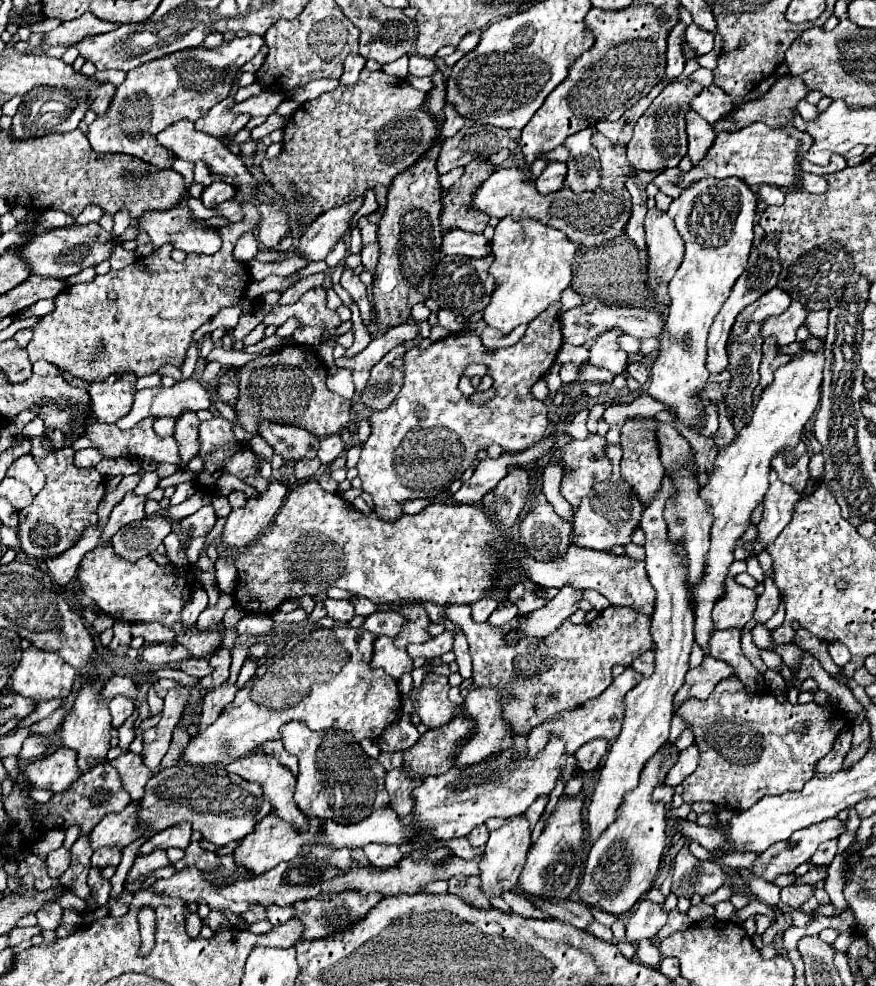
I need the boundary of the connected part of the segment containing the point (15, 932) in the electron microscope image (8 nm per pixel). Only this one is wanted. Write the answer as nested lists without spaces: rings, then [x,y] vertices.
[[[34,925],[34,927],[24,927],[24,929],[16,927],[16,929],[12,929],[12,931],[10,931],[10,947],[18,945],[18,943],[22,943],[22,941],[28,941],[30,937],[40,935],[40,933],[42,933],[40,925]]]

